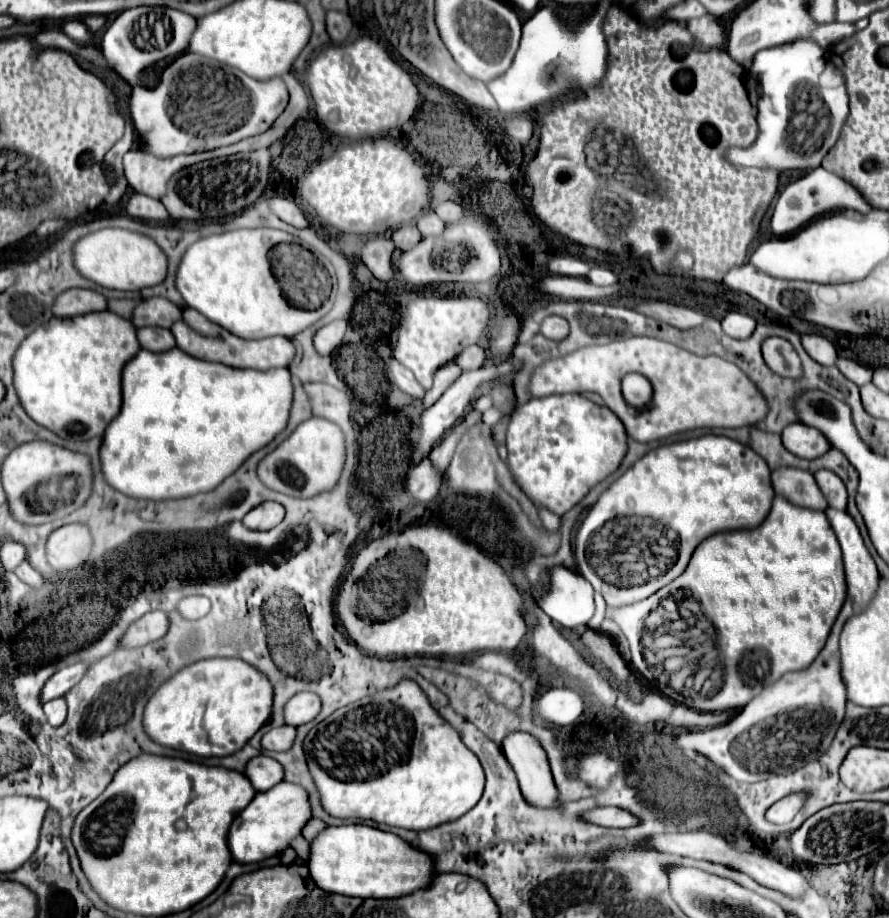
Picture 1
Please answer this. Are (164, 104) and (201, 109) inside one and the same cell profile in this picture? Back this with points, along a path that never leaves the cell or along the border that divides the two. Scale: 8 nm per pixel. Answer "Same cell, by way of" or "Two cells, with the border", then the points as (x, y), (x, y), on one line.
Same cell, by way of (181, 106)

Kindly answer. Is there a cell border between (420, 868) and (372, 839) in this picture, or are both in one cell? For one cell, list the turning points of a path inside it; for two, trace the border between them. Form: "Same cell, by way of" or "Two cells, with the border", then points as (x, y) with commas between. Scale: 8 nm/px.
Same cell, by way of (397, 854)

